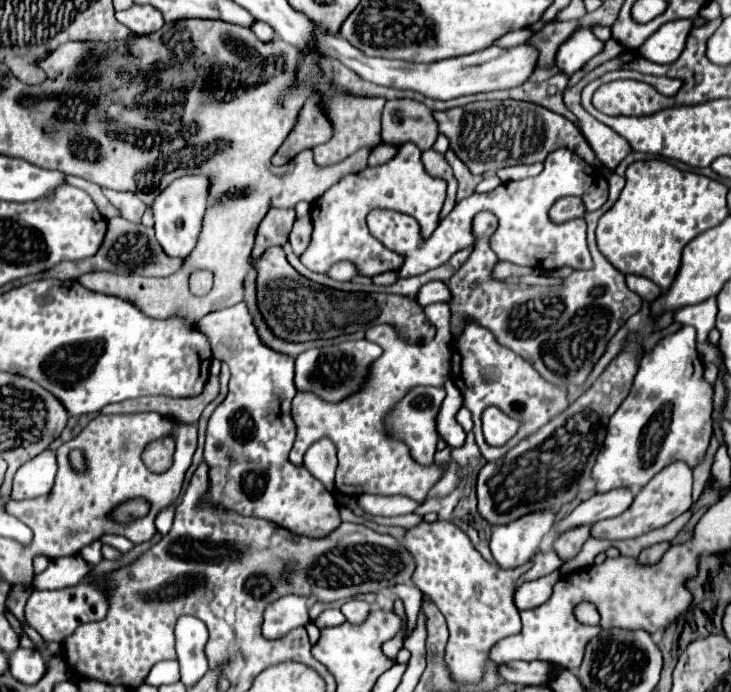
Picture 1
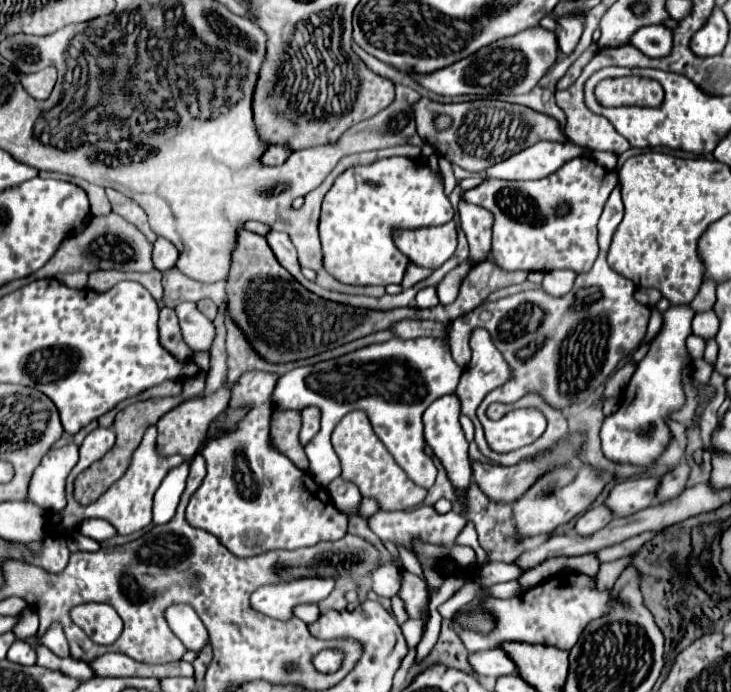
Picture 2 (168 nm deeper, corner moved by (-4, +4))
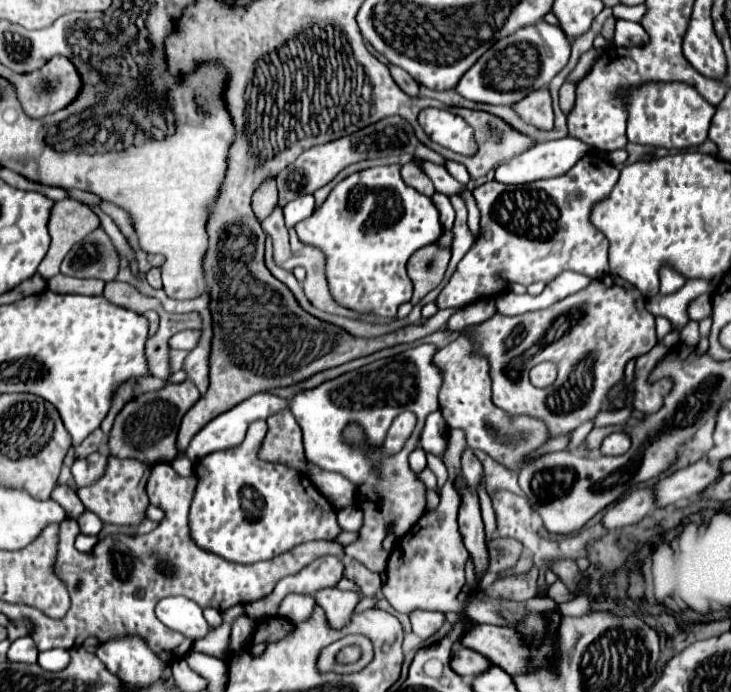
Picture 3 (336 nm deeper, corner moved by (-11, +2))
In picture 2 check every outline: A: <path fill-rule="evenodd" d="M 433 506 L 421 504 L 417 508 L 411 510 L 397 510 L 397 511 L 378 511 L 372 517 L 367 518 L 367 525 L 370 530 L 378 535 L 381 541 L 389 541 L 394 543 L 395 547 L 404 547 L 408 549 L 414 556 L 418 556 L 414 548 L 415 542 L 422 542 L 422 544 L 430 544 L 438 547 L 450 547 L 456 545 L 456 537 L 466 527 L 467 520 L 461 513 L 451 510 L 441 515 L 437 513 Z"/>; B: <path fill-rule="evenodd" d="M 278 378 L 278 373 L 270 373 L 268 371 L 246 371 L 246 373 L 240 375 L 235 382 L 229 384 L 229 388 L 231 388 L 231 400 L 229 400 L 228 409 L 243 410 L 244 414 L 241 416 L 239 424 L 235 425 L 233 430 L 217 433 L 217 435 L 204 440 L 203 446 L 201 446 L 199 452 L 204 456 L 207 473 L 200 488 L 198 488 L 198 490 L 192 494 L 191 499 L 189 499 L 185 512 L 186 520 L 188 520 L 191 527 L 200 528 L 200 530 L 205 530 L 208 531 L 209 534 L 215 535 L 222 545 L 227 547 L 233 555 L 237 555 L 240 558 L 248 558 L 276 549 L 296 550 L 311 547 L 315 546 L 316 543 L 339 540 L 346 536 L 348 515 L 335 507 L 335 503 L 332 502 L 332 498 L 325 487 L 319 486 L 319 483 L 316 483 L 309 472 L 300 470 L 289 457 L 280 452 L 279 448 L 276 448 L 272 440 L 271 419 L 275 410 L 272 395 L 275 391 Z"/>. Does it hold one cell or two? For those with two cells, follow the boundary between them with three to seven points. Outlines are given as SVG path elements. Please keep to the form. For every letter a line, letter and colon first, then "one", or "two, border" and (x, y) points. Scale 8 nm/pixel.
A: one
B: one

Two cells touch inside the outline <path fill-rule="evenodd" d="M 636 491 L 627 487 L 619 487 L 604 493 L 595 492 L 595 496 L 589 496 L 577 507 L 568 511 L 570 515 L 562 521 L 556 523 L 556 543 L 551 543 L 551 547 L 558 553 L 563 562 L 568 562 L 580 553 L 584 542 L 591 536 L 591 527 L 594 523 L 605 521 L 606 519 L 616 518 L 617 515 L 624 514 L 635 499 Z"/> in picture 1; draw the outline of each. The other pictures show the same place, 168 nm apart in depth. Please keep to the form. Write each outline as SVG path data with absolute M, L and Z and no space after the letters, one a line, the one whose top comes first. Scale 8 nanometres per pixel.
M619 487L604 493L595 492L577 507L568 511L570 515L556 523L556 534L583 525L594 525L606 519L616 518L624 514L635 499L636 491L627 487Z
M583 525L568 529L564 533L556 534L556 543L551 543L551 547L558 553L563 562L568 562L580 553L584 542L591 536L592 525Z

